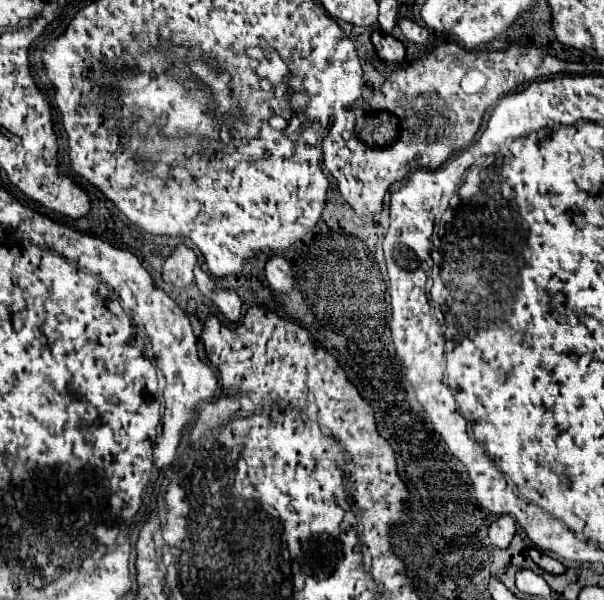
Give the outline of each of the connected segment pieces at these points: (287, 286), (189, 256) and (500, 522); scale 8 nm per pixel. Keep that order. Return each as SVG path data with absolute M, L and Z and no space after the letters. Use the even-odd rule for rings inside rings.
M274 256L272 260L266 262L266 278L274 292L278 294L292 292L292 284L294 284L292 270L290 270L290 264L282 256Z
M180 244L174 248L172 256L164 262L162 278L164 278L164 282L168 282L176 288L186 288L194 282L196 264L198 264L198 260L196 260L196 254L192 252L192 248Z
M502 516L498 518L492 526L490 526L490 532L488 532L488 538L490 538L490 544L494 548L508 548L512 538L516 534L516 526L514 526L514 520L510 516Z

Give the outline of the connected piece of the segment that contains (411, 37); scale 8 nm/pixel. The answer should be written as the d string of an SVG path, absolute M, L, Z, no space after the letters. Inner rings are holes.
M406 18L400 20L398 26L400 26L400 30L402 30L402 34L404 34L404 38L408 42L412 42L412 44L426 44L426 40L428 40L428 28L422 28L416 22L406 20Z

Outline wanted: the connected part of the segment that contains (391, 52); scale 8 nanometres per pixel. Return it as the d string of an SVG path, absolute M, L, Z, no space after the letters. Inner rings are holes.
M376 30L372 34L372 44L380 56L380 60L388 62L388 64L400 64L404 60L404 44L400 40L396 40L390 34L384 34L380 30Z

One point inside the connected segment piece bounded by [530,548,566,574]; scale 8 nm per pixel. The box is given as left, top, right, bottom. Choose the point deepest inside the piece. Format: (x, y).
(546, 562)

